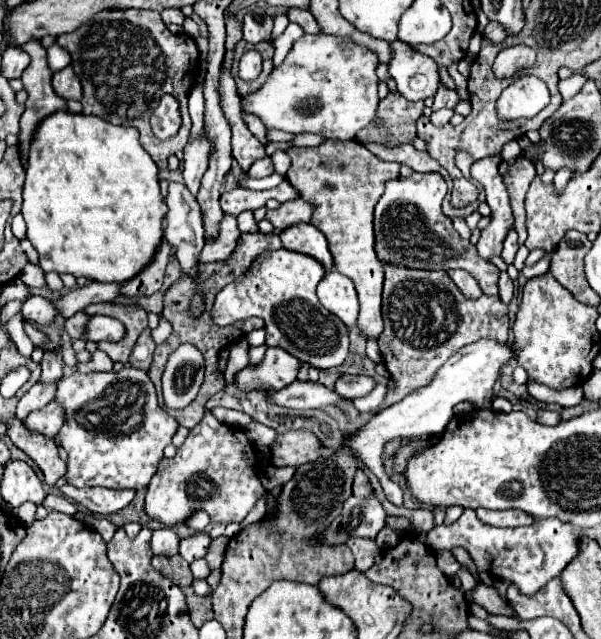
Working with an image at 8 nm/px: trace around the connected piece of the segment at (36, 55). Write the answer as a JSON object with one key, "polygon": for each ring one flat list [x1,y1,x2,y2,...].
{"polygon":[[25,45,25,51,31,55,31,65,25,69,21,77,25,91,29,93,29,99,25,103,27,109,21,117,21,135,19,135,23,167,27,165,29,145,41,121,49,117,51,113,69,111,67,101,57,97,57,93,51,87,51,71,47,65,47,55,45,55,43,45]]}

